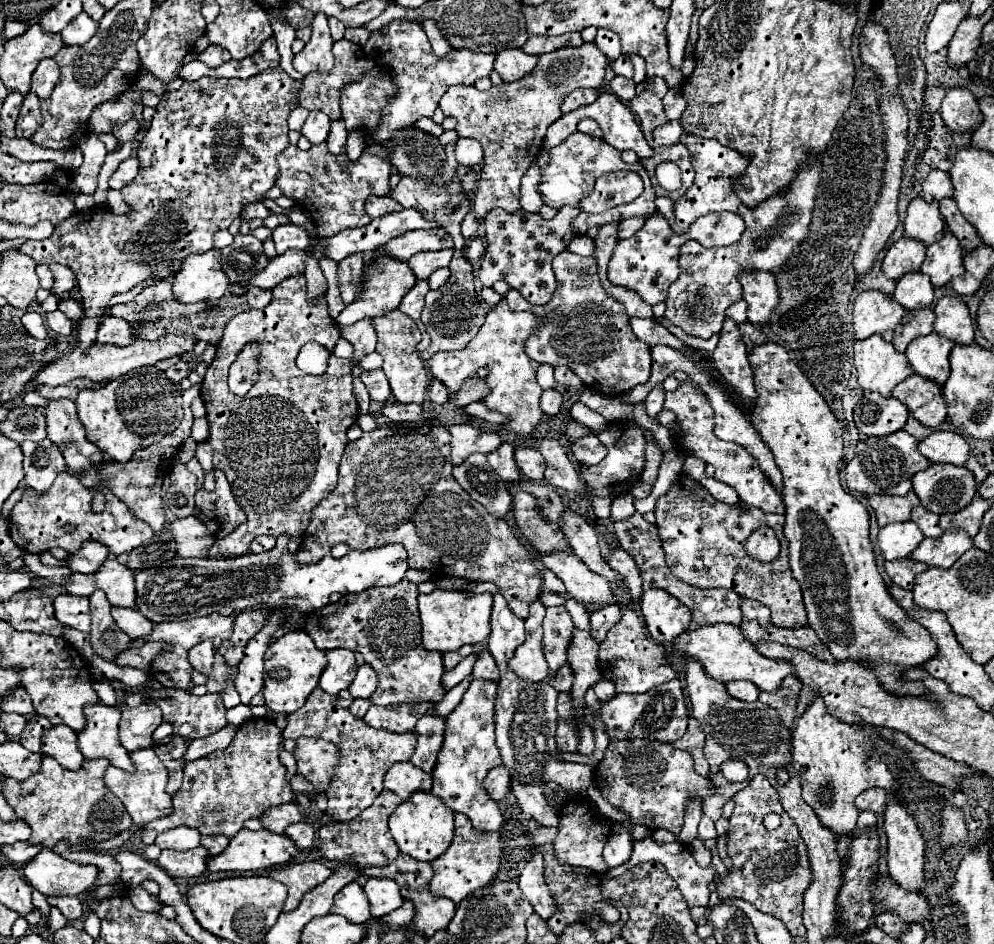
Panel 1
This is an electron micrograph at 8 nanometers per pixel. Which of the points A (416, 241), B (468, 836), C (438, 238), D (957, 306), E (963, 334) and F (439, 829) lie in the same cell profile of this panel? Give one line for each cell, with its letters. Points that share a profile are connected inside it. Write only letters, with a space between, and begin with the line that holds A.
A C
B
D E
F

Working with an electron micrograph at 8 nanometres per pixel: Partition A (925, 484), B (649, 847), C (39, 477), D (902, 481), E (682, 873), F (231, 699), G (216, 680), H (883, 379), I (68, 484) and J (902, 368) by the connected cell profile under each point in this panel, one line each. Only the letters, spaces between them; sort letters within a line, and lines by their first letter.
A
B E
C
D
F G
H J
I

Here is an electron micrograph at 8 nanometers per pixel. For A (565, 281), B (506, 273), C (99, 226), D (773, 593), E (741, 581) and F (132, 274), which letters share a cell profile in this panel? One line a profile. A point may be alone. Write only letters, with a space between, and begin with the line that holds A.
A
B
C F
D E

